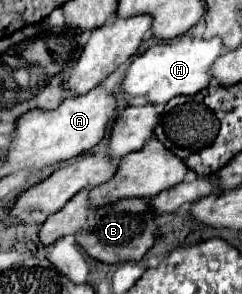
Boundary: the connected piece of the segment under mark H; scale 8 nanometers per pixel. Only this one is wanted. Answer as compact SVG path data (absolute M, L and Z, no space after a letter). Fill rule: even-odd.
M179 36L165 44L151 46L145 54L137 56L129 70L127 78L123 80L123 90L131 96L145 96L153 104L169 102L175 96L193 96L193 92L199 92L207 88L213 82L213 76L209 74L213 62L225 52L223 40L219 36L215 38L195 38L195 36Z

